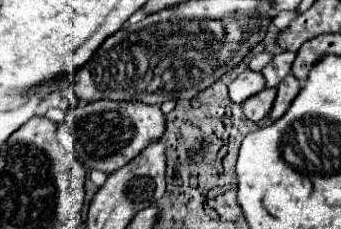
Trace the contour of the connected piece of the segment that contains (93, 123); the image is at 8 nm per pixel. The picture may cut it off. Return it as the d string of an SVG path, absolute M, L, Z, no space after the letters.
M94 101L74 109L76 115L76 157L84 169L114 173L138 157L150 143L156 143L166 131L166 117L158 105L136 101Z

